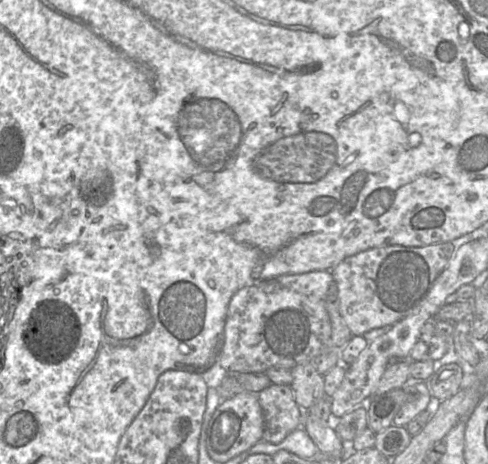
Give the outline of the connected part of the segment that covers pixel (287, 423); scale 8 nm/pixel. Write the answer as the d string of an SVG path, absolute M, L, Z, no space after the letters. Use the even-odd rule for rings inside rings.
M272 383L257 396L264 416L263 441L278 444L301 427L303 410L295 401L291 385Z

